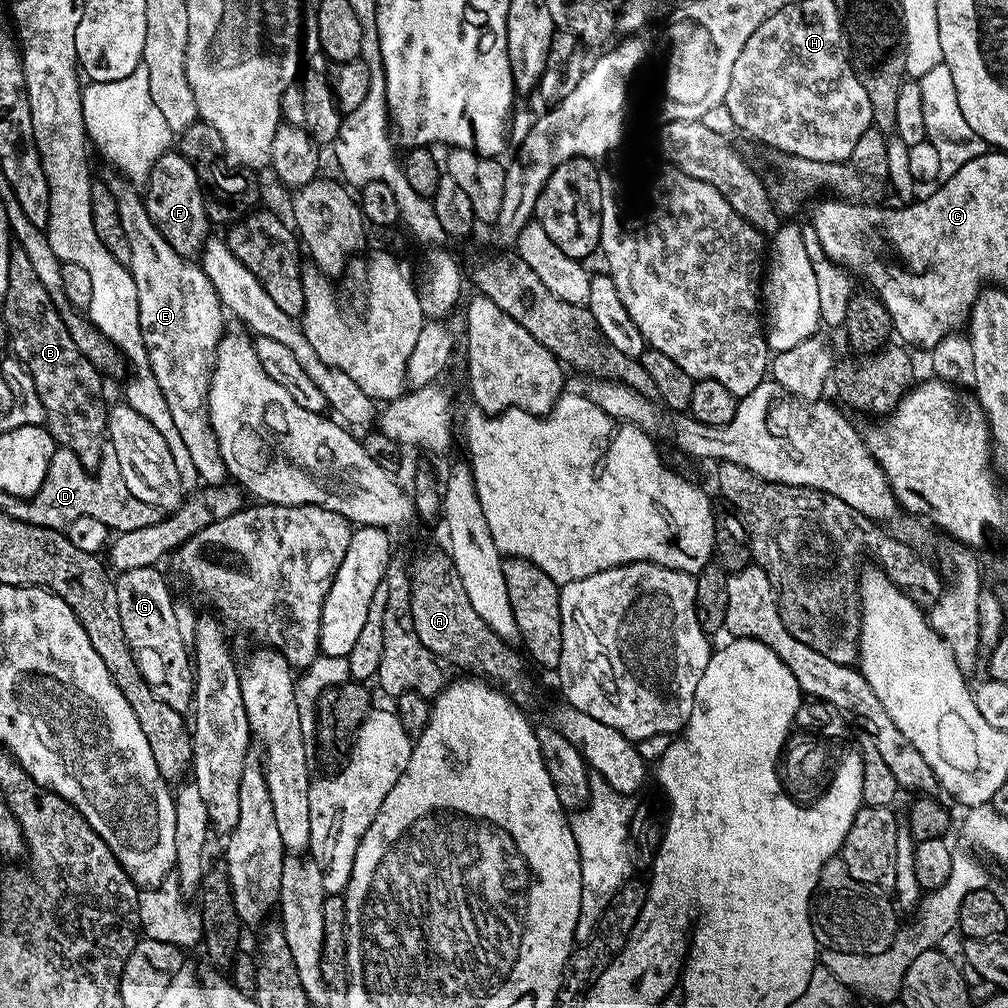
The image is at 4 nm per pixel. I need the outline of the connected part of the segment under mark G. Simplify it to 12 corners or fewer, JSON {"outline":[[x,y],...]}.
{"outline":[[159,567],[115,577],[142,678],[181,714],[194,664]]}

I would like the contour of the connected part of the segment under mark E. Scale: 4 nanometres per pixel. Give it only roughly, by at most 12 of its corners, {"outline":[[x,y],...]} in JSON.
{"outline":[[111,181],[148,365],[205,485],[229,479],[208,391],[226,309],[141,193]]}

